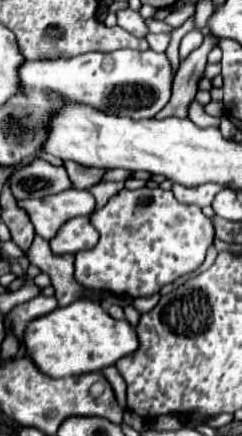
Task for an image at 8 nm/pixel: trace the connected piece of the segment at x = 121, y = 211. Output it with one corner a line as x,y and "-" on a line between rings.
123,188
115,194
101,210
91,214
91,224
99,232
99,242
91,250
83,250
75,260
75,278
79,284
87,288
107,290
117,296
151,296
161,290
161,286
177,280
183,274
193,272
203,260
207,248
213,244
213,226
211,220
201,212
199,206
181,204
175,200
171,190
161,188
139,188
127,190

